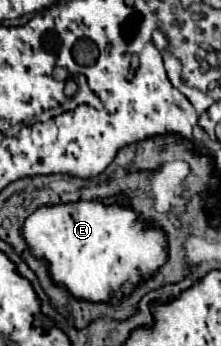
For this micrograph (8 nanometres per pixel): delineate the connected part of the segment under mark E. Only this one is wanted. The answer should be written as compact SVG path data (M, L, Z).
M79 200L75 206L43 206L25 220L23 234L33 256L49 262L53 282L65 286L81 300L103 302L125 294L139 276L149 276L167 258L165 234L161 230L145 228L131 208L119 204L103 206L99 200Z

